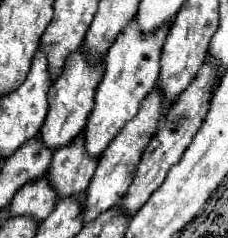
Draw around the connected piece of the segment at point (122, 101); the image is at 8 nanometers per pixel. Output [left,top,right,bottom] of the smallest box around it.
[83,21,167,157]

